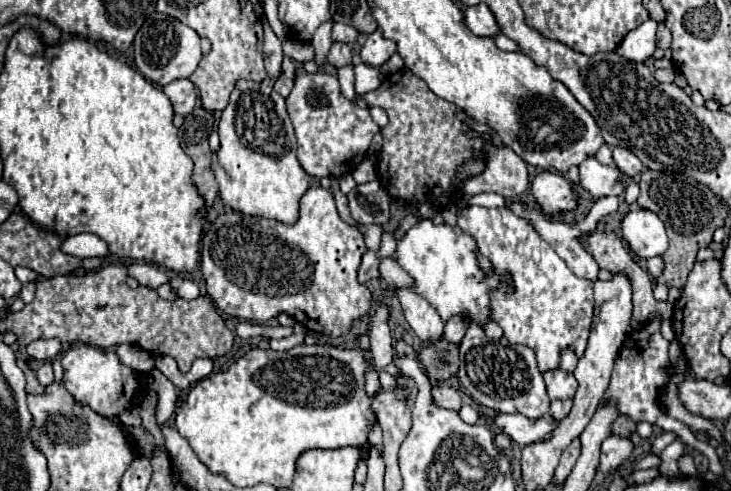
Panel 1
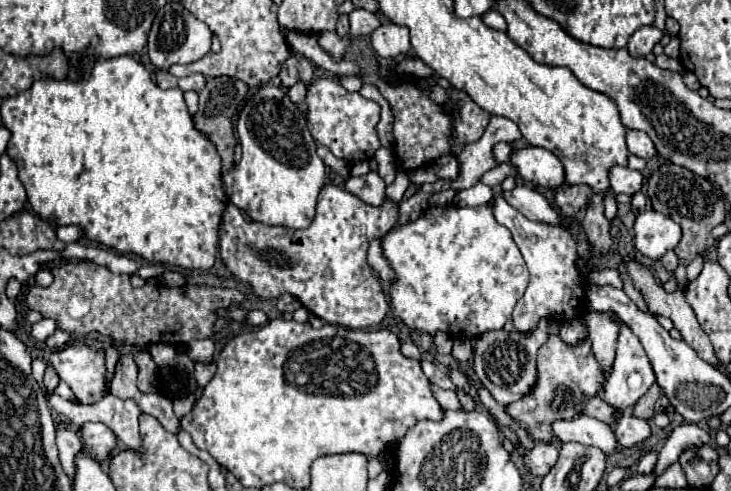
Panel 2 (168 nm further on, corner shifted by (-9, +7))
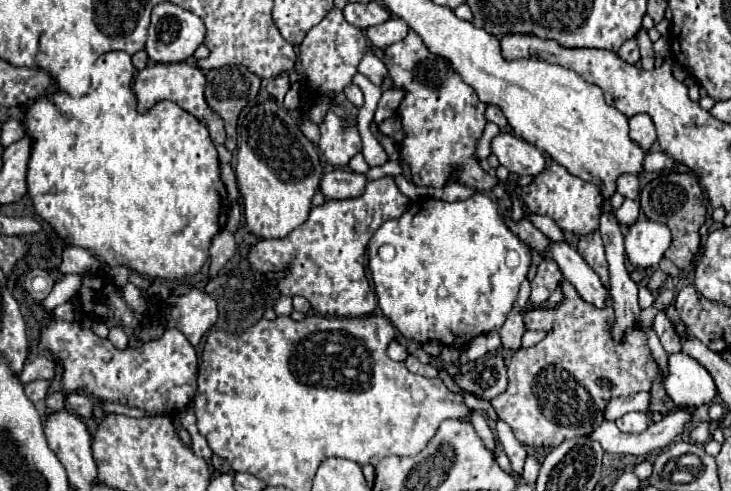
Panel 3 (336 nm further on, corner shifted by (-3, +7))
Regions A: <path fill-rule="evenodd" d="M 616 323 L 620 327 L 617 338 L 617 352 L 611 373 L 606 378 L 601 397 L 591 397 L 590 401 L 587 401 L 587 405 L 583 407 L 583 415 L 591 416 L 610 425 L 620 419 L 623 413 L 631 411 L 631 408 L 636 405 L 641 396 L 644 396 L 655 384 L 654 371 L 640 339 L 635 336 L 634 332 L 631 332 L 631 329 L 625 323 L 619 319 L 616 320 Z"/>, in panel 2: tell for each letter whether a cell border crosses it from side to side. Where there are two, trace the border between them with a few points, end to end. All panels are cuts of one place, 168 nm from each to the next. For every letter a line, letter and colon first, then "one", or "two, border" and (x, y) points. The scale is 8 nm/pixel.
A: two, border (600, 397), (618, 412), (622, 413)

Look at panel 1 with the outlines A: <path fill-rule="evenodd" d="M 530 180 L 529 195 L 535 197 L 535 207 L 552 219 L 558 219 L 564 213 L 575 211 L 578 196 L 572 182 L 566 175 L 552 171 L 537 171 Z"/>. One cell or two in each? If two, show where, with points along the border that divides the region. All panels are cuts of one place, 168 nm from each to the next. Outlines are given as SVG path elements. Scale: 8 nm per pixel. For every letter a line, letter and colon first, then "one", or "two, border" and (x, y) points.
A: one

